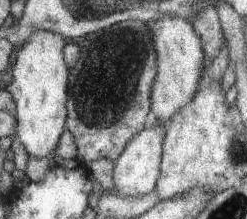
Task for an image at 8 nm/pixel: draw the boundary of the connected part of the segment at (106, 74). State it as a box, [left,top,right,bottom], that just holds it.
[66,22,158,165]

